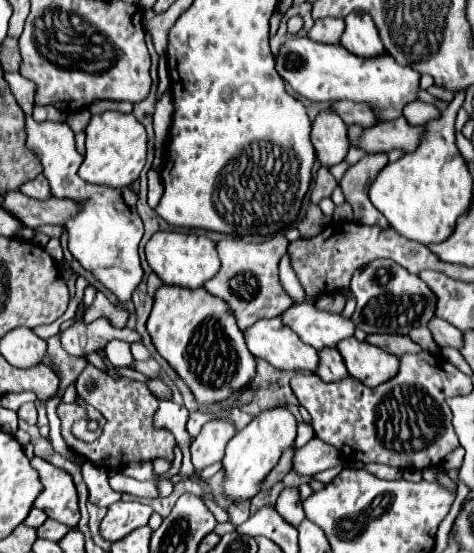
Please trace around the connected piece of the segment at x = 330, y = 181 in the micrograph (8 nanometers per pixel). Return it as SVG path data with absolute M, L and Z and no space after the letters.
M321 166L319 172L317 172L317 182L315 182L315 188L313 188L313 194L311 194L311 202L319 204L323 198L329 198L335 188L337 188L337 180L329 172L329 168Z

